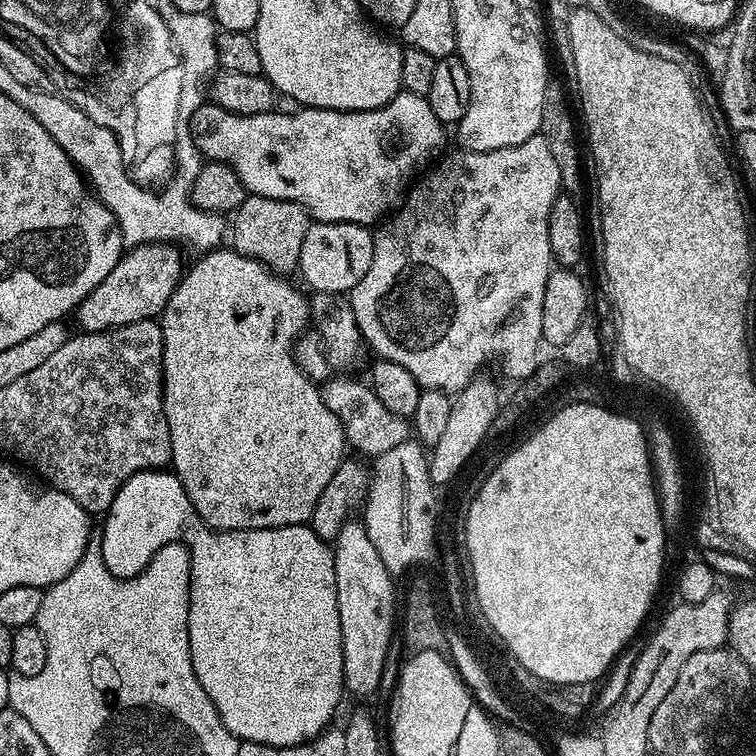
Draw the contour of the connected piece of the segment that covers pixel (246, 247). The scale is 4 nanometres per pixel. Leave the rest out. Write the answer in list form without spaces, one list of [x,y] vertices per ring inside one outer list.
[[[250,194],[236,209],[232,219],[234,224],[230,226],[230,242],[235,251],[254,257],[277,274],[292,274],[299,269],[302,241],[310,223],[308,213],[300,204]]]

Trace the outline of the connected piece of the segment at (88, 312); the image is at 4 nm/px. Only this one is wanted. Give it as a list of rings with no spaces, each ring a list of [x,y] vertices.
[[[149,242],[129,247],[114,270],[110,270],[110,274],[106,274],[106,278],[102,278],[96,289],[75,309],[74,317],[80,323],[79,331],[105,332],[130,322],[159,317],[186,271],[186,264],[180,261],[180,252],[179,247],[167,242]]]

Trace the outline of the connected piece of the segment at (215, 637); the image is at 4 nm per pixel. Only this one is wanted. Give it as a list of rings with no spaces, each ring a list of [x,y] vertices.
[[[153,470],[134,474],[118,490],[118,494],[103,520],[104,529],[99,529],[98,532],[102,562],[106,566],[106,570],[110,570],[110,574],[120,580],[130,580],[134,575],[132,548],[159,550],[166,544],[177,542],[187,544],[188,552],[192,556],[188,641],[190,642],[190,658],[194,666],[194,674],[198,678],[198,682],[202,682],[202,690],[206,690],[206,698],[210,698],[210,702],[214,702],[214,710],[218,710],[226,730],[230,730],[237,740],[283,748],[286,744],[305,744],[307,740],[319,736],[333,723],[332,715],[335,714],[340,699],[346,696],[344,663],[342,662],[342,622],[338,622],[338,586],[334,586],[333,549],[317,532],[303,524],[285,528],[251,528],[241,532],[218,532],[215,528],[210,528],[202,522],[202,518],[194,510],[194,506],[182,486],[182,482],[171,470]]]

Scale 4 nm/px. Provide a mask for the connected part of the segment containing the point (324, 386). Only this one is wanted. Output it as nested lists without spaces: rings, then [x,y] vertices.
[[[336,374],[319,385],[322,402],[326,402],[326,410],[342,422],[344,438],[349,449],[357,448],[361,457],[375,458],[386,454],[386,450],[394,450],[394,446],[402,446],[402,442],[410,439],[410,424],[407,419],[386,410],[382,402],[378,402],[378,394],[367,383],[351,380],[351,375]]]

